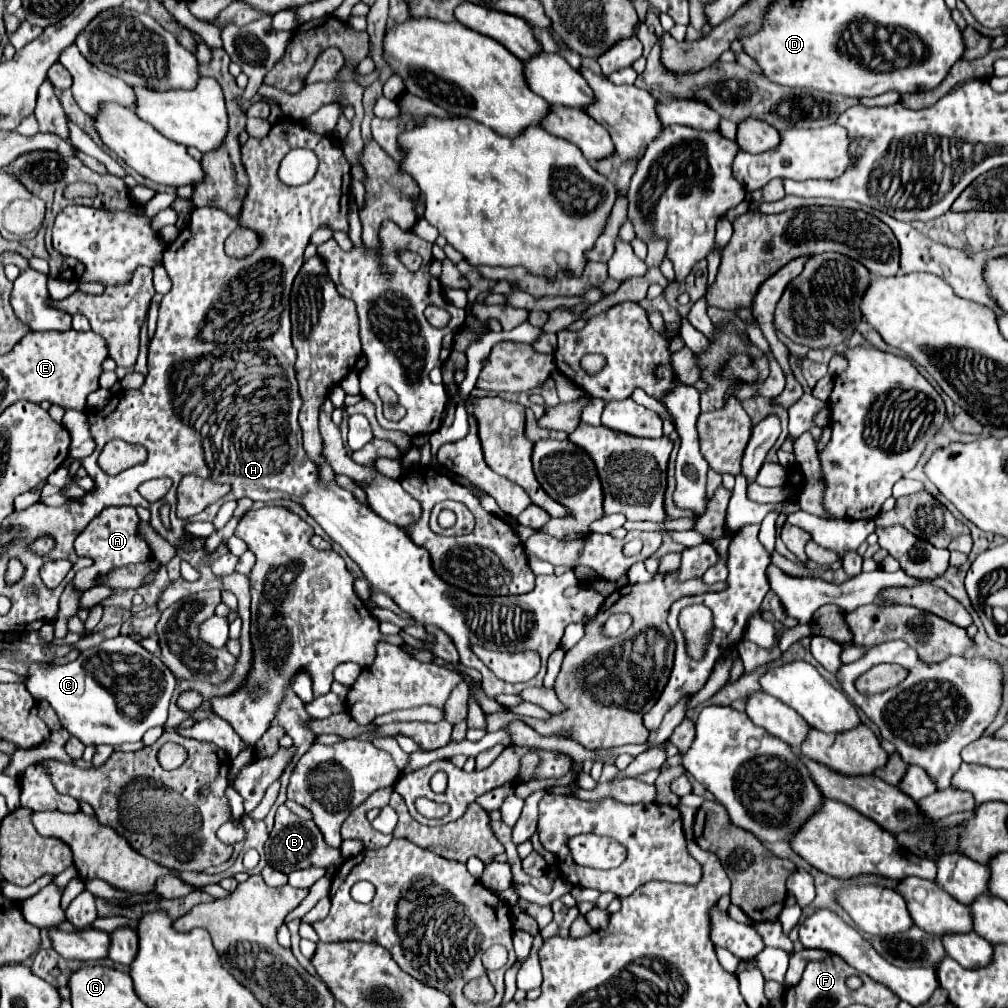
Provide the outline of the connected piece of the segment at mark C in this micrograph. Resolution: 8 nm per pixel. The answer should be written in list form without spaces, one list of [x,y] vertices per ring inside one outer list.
[[[116,636],[104,640],[100,646],[82,650],[76,660],[66,664],[30,662],[26,672],[26,690],[32,694],[32,698],[36,702],[48,702],[60,718],[62,728],[68,730],[70,736],[78,738],[84,746],[118,746],[124,742],[140,742],[146,730],[154,726],[164,726],[174,686],[176,678],[170,672],[170,668],[162,664],[158,656],[146,652],[136,640],[124,636]]]

